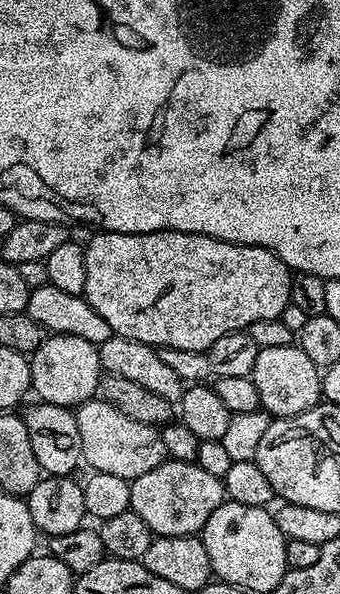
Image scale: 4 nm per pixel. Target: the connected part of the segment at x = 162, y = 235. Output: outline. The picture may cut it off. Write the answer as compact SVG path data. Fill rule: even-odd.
M98 231L90 240L85 240L86 276L84 277L84 289L82 295L108 321L111 332L120 337L132 337L132 341L144 341L149 347L171 347L172 349L192 349L204 351L209 349L212 341L224 337L224 333L233 331L245 331L252 325L252 321L261 319L277 319L282 310L290 304L290 281L292 272L280 257L276 257L268 249L263 247L249 247L243 243L229 243L223 239L213 239L207 235L189 235L183 231L149 231L146 235L129 235L128 233L116 233L115 231Z

